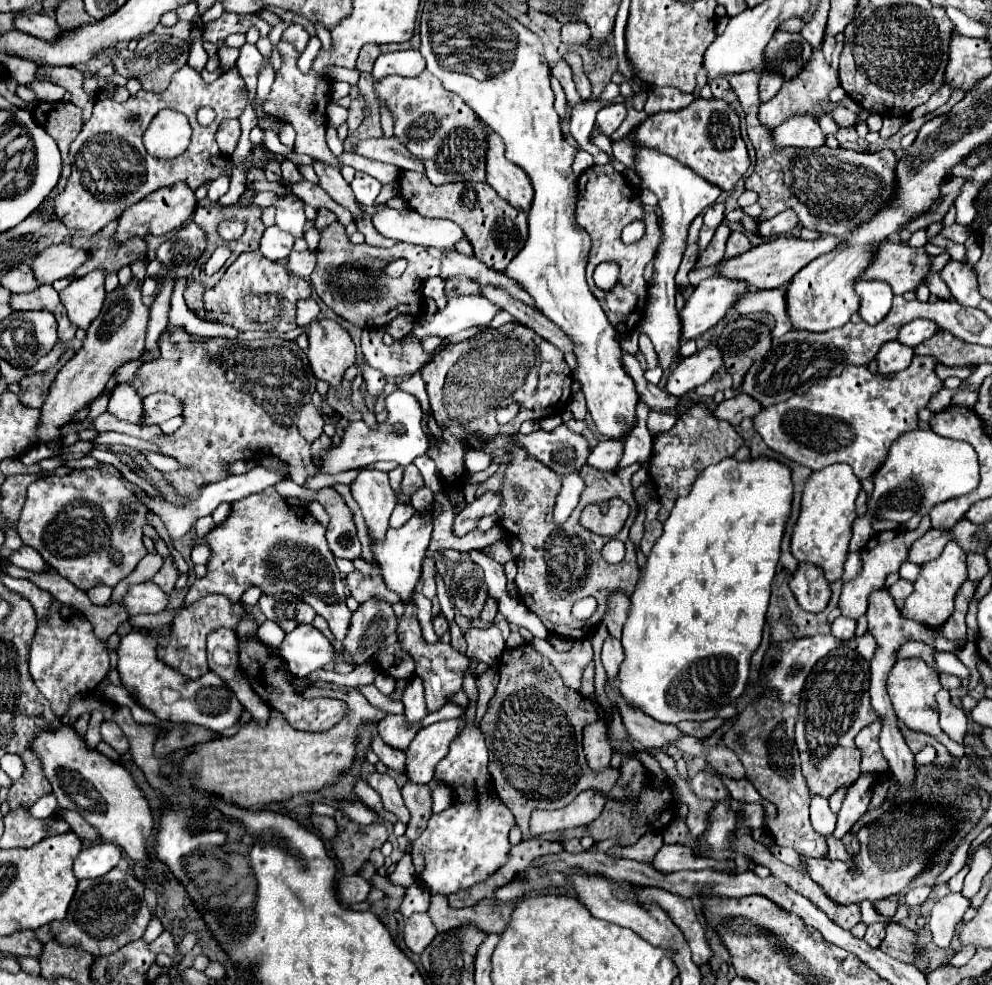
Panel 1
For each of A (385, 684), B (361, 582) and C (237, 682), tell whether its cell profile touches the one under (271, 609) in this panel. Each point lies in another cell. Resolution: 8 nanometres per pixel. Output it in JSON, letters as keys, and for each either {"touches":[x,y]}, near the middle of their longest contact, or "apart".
{"A":"apart","B":"apart","C":"apart"}

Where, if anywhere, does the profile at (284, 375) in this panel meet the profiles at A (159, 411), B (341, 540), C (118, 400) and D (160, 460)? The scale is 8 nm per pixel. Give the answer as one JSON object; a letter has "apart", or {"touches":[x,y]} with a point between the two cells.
{"A":{"touches":[168,394]},"B":{"touches":[296,482]},"C":{"touches":[137,389]},"D":{"touches":[172,458]}}

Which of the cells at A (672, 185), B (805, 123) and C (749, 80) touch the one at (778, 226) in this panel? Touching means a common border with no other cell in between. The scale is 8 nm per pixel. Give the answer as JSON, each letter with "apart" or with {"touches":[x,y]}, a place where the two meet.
{"A":"apart","B":"apart","C":{"touches":[781,212]}}

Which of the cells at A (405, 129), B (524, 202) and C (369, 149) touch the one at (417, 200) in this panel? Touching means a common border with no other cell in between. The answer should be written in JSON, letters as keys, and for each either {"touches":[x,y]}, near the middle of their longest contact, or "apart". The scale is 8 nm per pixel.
{"A":{"touches":[451,182]},"B":{"touches":[504,198]},"C":{"touches":[412,170]}}

